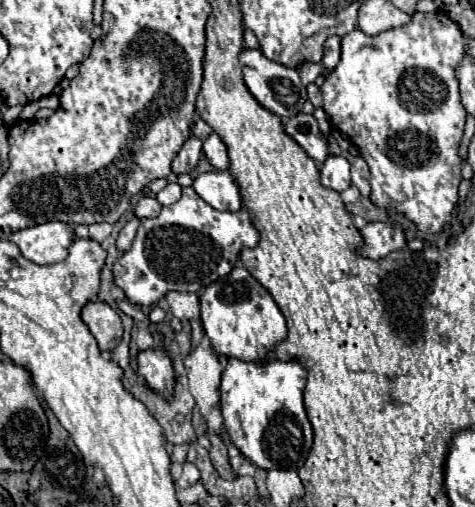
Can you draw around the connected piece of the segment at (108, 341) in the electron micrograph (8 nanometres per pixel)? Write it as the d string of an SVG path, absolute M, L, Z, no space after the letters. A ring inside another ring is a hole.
M87 302L81 310L81 318L95 336L99 350L111 352L119 344L123 336L123 324L119 314L107 302Z

